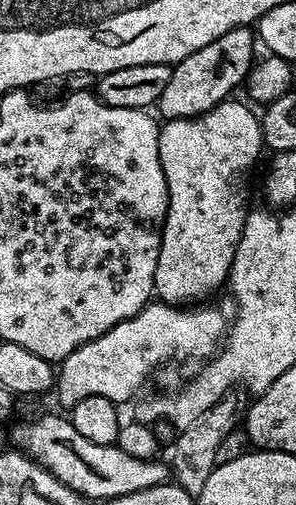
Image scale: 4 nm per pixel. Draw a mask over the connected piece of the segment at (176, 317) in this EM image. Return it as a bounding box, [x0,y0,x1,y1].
[53,303,228,411]

